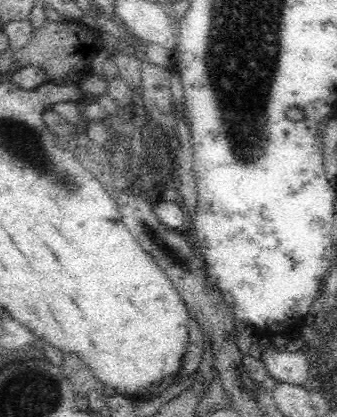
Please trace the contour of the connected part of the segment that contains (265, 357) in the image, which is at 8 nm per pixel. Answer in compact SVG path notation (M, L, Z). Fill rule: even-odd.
M274 342L263 350L261 360L270 383L286 382L303 386L310 372L307 352L278 352Z

